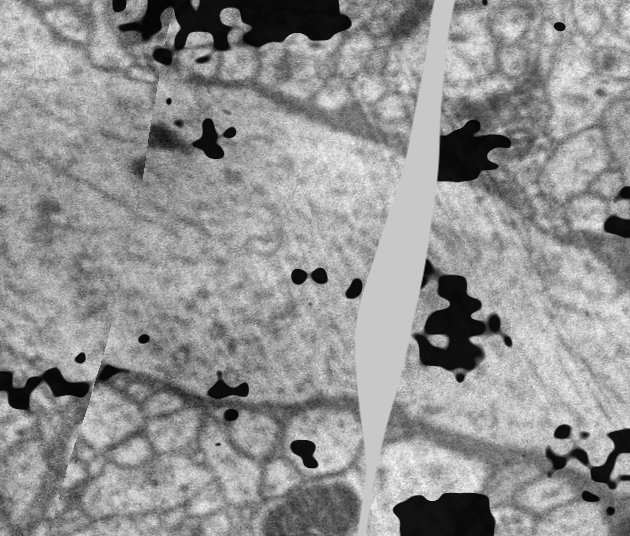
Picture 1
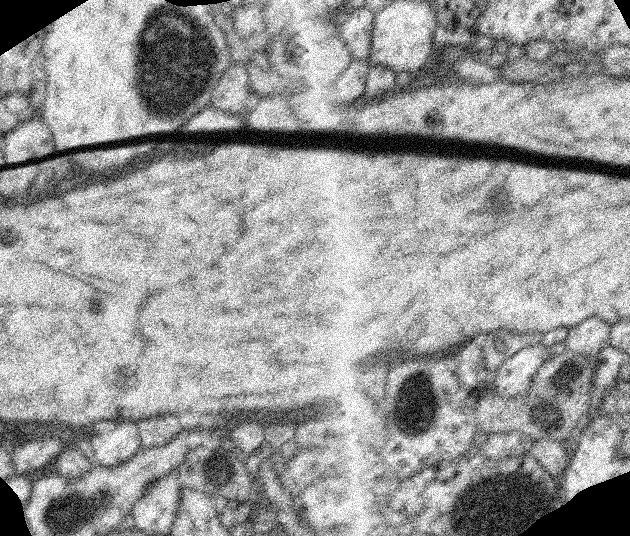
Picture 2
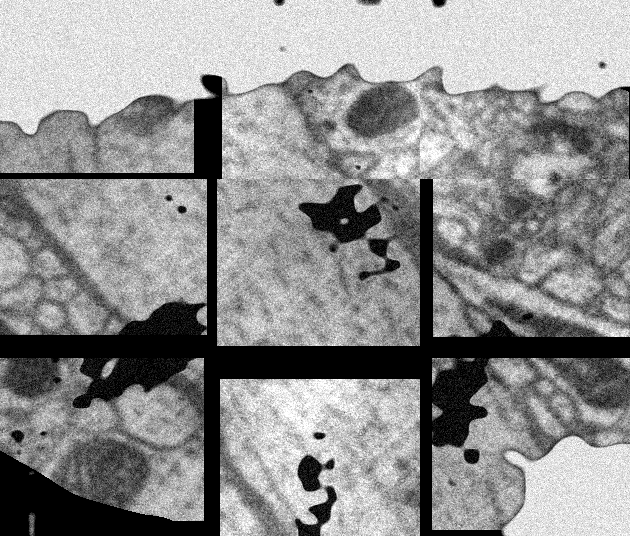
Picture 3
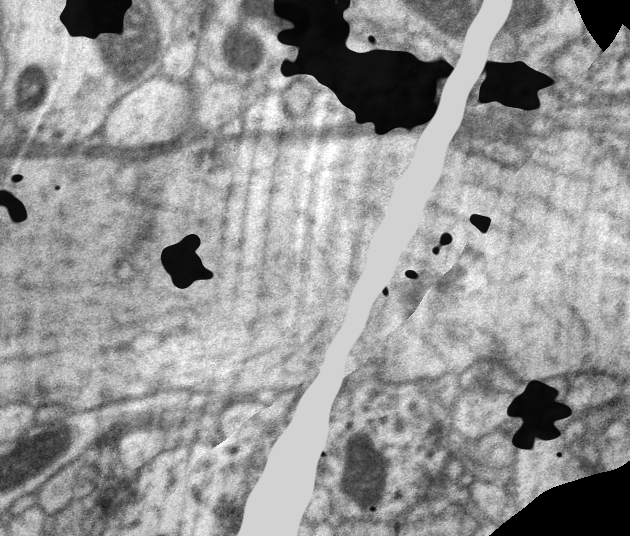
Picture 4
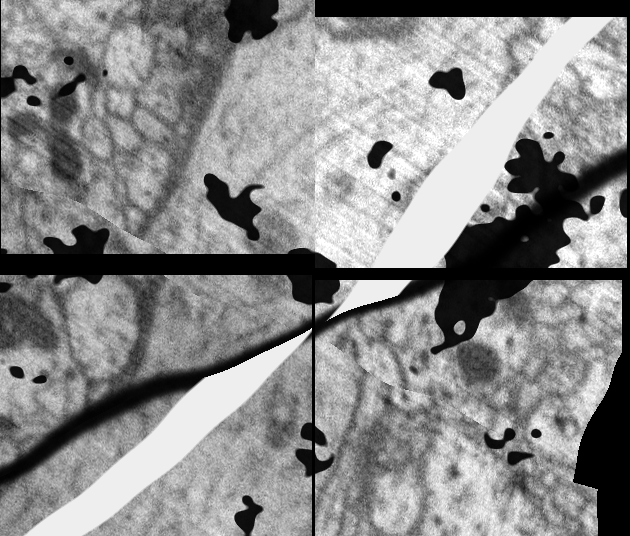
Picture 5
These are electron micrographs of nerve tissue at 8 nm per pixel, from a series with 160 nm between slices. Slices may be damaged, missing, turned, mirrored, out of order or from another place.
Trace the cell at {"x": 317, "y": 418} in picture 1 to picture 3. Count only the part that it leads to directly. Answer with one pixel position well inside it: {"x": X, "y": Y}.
{"x": 151, "y": 411}

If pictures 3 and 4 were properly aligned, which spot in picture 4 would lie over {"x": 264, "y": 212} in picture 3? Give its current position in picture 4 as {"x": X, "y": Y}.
{"x": 266, "y": 312}

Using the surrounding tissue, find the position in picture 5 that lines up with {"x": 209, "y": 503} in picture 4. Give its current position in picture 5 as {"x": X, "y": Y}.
{"x": 485, "y": 500}

